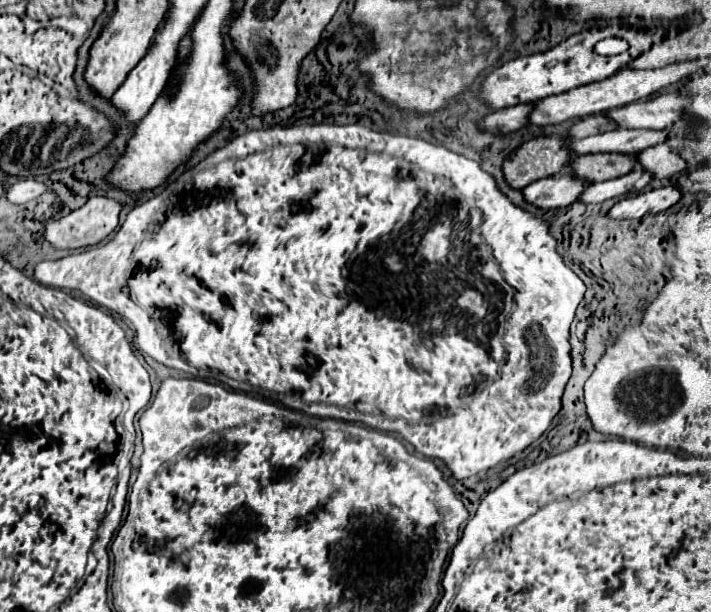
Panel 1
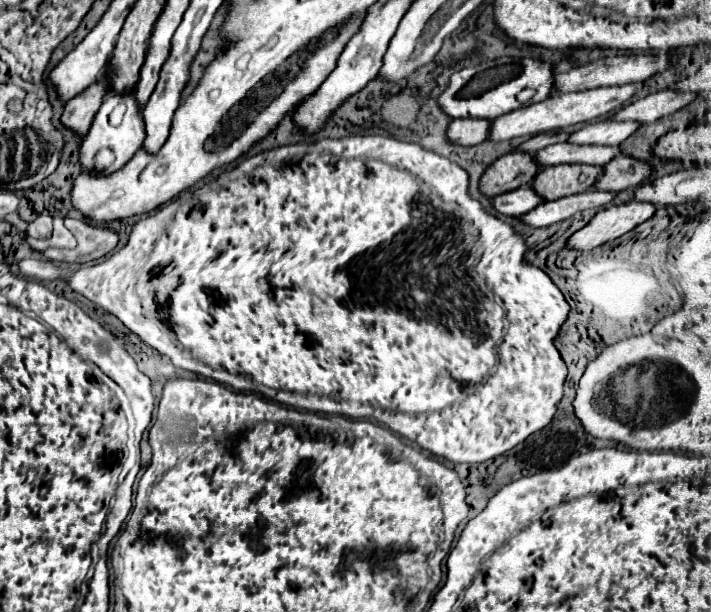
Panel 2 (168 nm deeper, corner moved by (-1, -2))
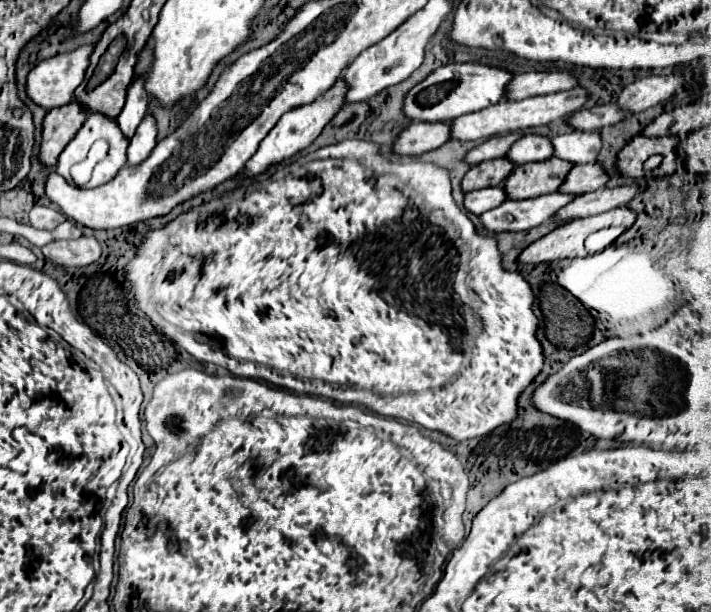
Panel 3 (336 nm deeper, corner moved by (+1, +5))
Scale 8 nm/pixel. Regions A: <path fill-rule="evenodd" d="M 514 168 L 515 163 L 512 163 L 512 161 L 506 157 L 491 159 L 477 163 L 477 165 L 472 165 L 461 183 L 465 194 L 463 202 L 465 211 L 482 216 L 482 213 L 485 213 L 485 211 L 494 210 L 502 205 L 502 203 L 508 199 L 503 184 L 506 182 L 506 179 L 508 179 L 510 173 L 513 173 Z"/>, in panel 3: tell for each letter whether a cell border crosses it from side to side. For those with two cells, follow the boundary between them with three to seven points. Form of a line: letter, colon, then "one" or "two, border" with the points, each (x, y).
A: two, border (502, 185), (486, 186), (470, 190), (465, 194)

